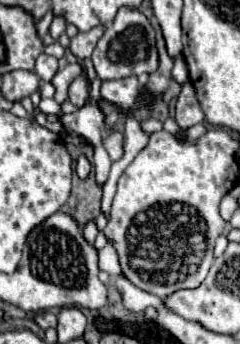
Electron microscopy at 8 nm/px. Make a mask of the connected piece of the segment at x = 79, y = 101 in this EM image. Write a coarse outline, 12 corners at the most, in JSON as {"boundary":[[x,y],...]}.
{"boundary":[[80,75],[68,89],[68,101],[82,107],[88,99],[88,83]]}

